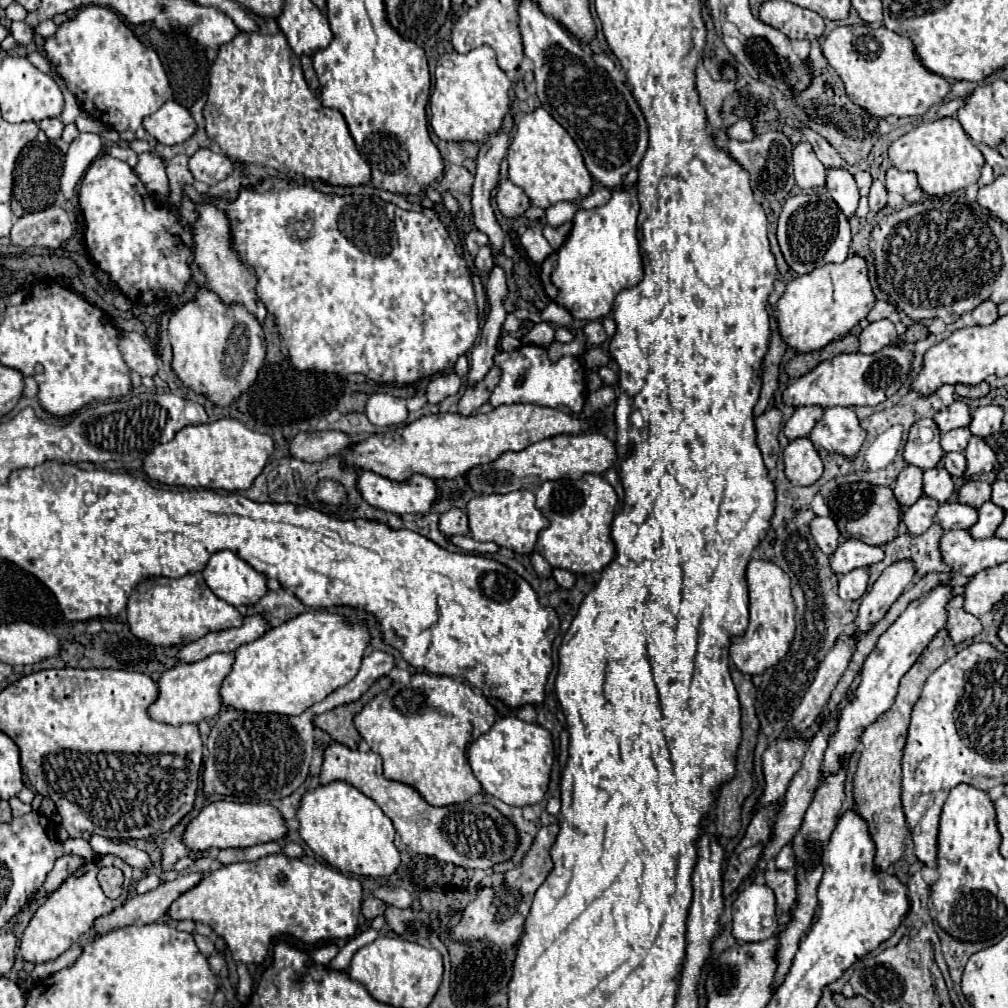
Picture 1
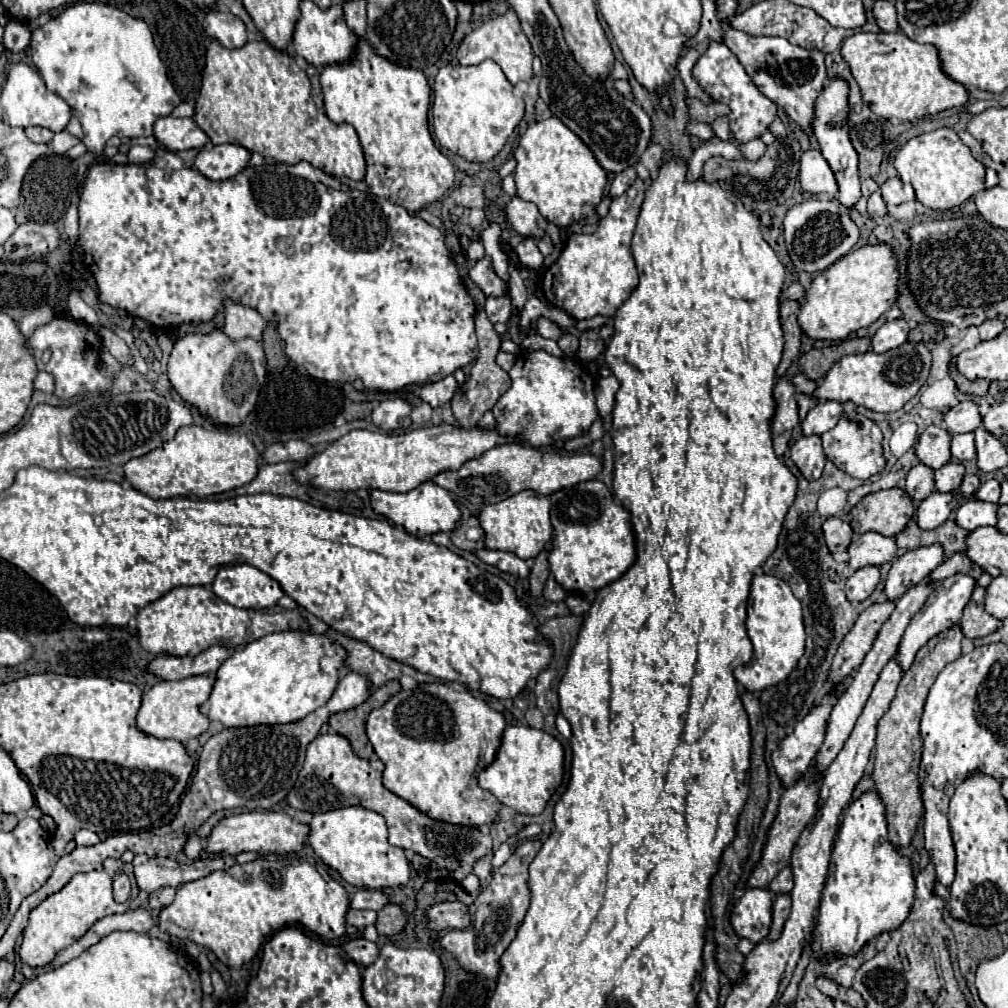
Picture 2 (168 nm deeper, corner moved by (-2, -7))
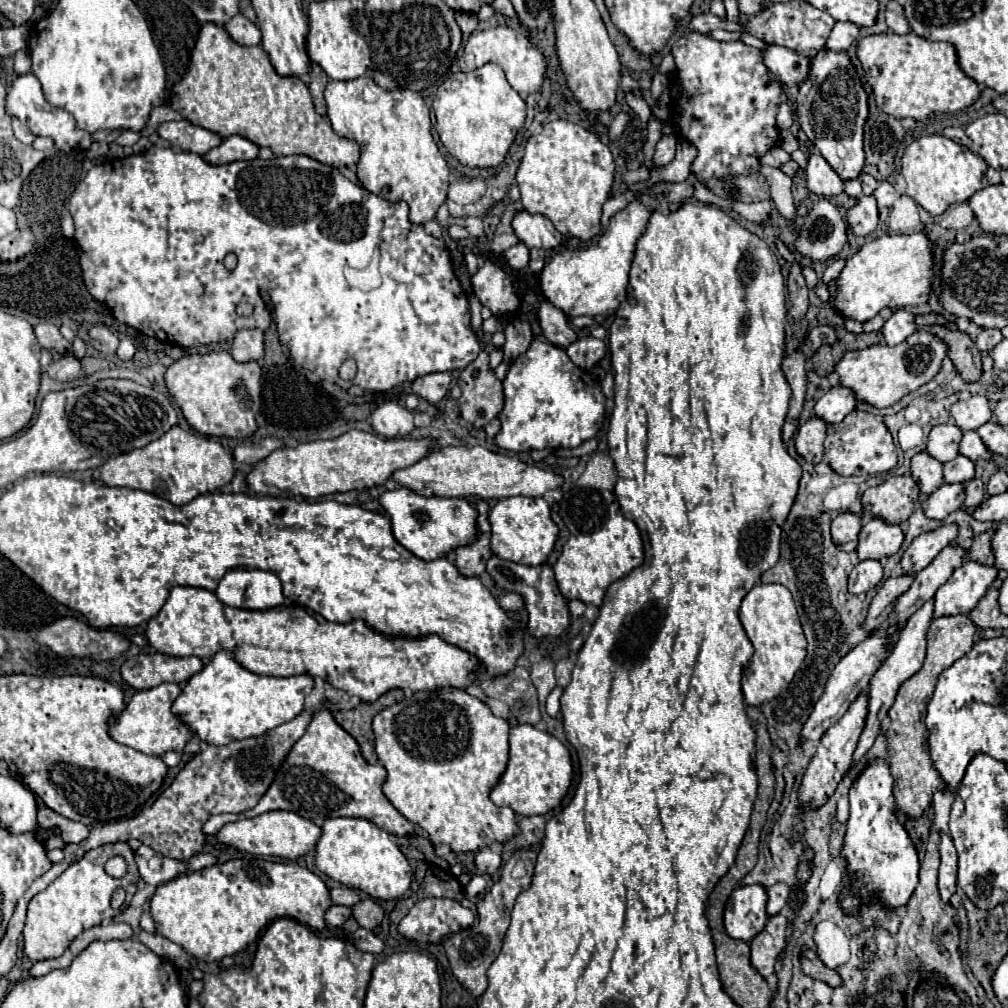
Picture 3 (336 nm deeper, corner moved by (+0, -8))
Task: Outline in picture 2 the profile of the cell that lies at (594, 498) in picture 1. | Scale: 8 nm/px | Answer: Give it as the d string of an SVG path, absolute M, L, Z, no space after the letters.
M598 479L578 483L570 489L560 489L550 495L552 503L552 527L554 527L554 539L552 549L548 555L550 573L554 579L568 591L568 593L588 593L606 587L606 583L612 583L620 575L626 573L626 569L634 563L634 535L630 527L630 519L624 507L620 507L612 493L606 489L606 485Z

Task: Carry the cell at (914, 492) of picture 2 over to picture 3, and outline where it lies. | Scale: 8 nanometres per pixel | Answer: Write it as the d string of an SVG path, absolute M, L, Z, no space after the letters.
M918 452L912 458L912 478L916 480L920 492L932 494L934 490L938 490L944 484L942 466L944 464L938 462L936 458L932 458L928 452Z

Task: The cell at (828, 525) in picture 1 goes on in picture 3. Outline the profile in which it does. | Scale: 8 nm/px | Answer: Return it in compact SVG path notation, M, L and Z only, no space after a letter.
M852 512L838 514L832 520L832 540L838 548L842 548L846 552L854 550L860 530L862 530L862 520L860 520L860 516L856 516Z

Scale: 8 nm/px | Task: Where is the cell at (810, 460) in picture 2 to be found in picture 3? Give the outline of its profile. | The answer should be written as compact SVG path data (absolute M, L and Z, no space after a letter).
M818 416L808 418L796 434L798 454L804 456L808 462L820 462L824 456L822 444L826 438L826 430L828 430L828 424L822 418L818 418Z

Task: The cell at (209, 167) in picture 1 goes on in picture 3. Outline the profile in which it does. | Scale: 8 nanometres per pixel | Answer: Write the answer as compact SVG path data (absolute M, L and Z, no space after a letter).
M228 136L220 146L212 148L204 158L210 164L226 164L228 160L254 160L258 156L258 146L244 136Z

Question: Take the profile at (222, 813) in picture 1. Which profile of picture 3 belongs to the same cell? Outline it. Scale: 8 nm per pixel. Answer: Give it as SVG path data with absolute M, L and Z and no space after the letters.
M272 810L272 812L264 812L256 818L246 818L246 820L226 824L218 832L218 840L224 844L230 844L242 852L250 852L250 854L300 858L316 846L320 834L322 834L320 826L316 826L314 822L310 822L306 818L302 818L294 812L286 812L286 810Z

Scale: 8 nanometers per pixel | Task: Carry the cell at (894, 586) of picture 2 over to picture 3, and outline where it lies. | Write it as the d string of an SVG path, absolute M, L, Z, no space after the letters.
M942 524L932 532L924 532L916 536L916 540L908 546L902 556L902 568L906 574L916 574L926 568L936 554L948 546L958 536L958 524Z

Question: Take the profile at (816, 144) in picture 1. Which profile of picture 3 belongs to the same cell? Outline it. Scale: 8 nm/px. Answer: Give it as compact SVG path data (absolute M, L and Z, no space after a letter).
M766 46L764 64L780 84L802 84L808 78L810 58L796 56L784 46Z

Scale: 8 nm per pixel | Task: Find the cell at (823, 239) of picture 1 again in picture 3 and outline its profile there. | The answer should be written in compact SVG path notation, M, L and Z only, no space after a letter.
M818 200L798 232L796 250L806 258L824 262L842 250L846 236L848 226L840 210L828 200Z

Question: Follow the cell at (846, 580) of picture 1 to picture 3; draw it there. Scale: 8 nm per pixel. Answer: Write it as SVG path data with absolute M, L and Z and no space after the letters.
M862 560L854 566L848 576L848 590L852 594L862 594L874 588L882 580L882 564L878 560Z

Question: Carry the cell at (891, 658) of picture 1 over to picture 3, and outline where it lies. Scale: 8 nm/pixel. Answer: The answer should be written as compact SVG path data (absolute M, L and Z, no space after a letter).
M966 560L950 580L938 588L934 600L934 616L954 616L968 614L978 600L986 594L998 576L996 566L986 566L974 560Z

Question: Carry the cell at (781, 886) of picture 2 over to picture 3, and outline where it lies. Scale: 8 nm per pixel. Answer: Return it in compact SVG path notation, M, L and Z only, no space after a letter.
M774 884L772 888L768 888L768 916L780 914L788 904L788 898L790 890L786 884Z

